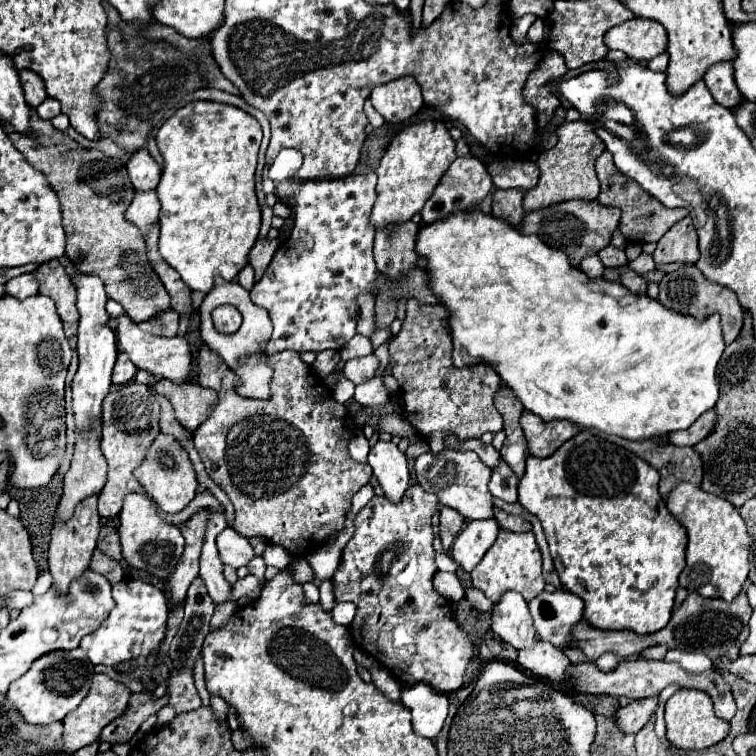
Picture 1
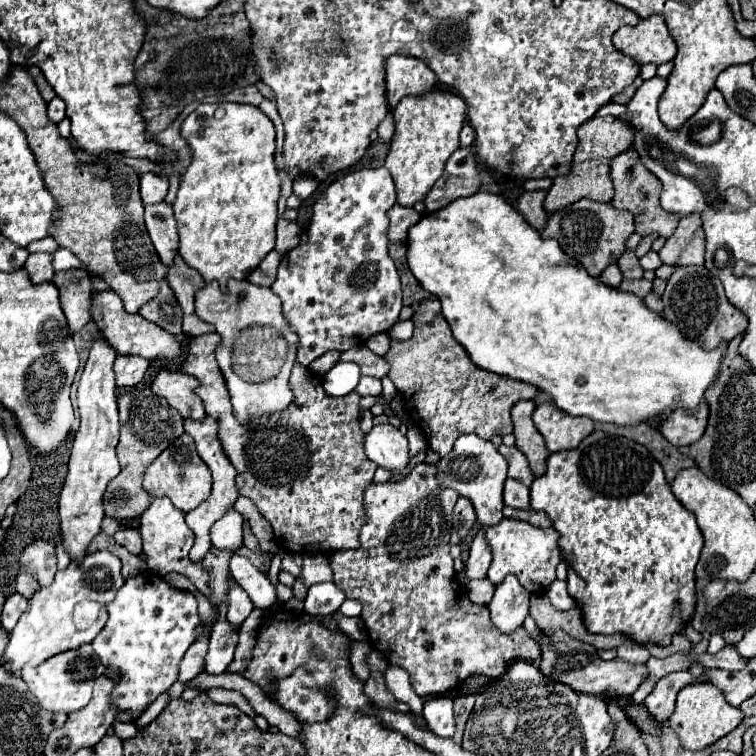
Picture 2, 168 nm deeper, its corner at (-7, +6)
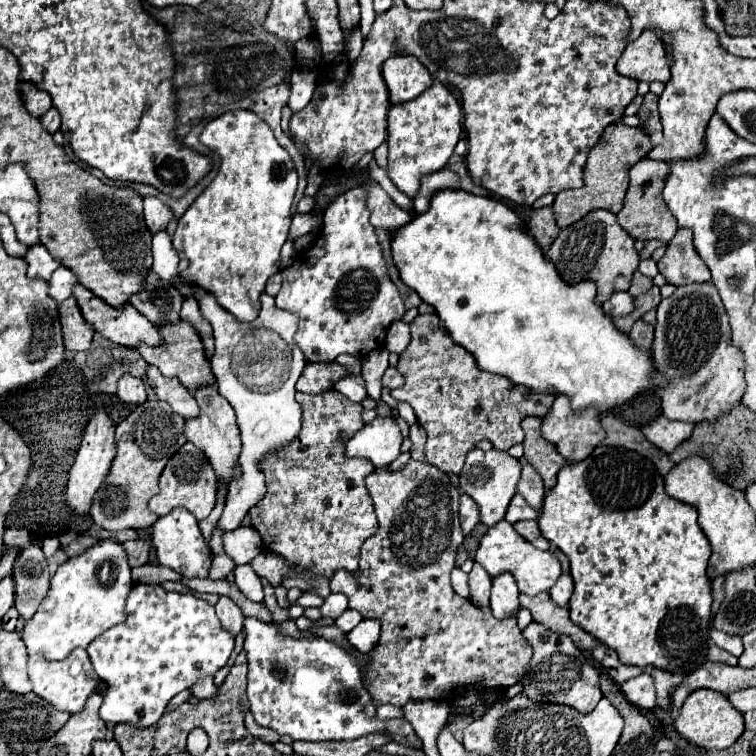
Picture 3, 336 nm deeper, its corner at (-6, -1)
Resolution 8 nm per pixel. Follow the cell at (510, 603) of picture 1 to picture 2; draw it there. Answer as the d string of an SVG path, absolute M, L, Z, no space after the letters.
M508 575L500 585L496 585L496 593L488 605L492 623L506 635L522 627L524 619L528 617L528 607L530 593L514 575Z

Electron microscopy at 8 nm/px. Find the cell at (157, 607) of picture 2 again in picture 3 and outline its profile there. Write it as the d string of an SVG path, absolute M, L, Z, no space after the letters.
M135 584L125 614L127 620L97 636L87 646L87 654L97 676L107 684L101 718L147 728L161 718L175 694L227 664L235 638L221 626L211 604L193 594L167 592L159 584Z

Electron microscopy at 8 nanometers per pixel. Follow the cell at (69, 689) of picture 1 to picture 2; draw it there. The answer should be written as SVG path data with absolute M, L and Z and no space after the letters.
M82 645L80 649L58 653L48 661L40 663L38 667L24 667L22 679L28 685L28 691L38 699L38 705L44 711L52 713L72 713L88 705L92 699L92 687L98 675L104 673L104 665L96 657L92 645Z

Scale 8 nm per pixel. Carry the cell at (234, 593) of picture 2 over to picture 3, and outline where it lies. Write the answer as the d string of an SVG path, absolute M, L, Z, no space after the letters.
M245 618L245 624L243 624L243 630L247 634L245 638L245 654L247 654L247 660L249 660L249 676L247 676L247 700L249 700L249 706L251 706L251 714L255 718L255 722L259 726L267 726L271 730L275 730L279 736L287 734L291 736L293 740L355 740L355 738L361 738L365 734L373 734L373 732L387 732L395 742L399 744L405 744L405 746L411 746L411 748L421 748L421 740L419 736L413 732L411 724L405 720L405 718L397 718L397 720L387 720L387 722L381 722L379 718L375 718L375 704L371 700L371 696L367 696L367 690L363 686L363 678L359 676L359 664L357 664L357 658L355 654L349 652L349 648L337 644L337 642L331 642L331 640L325 640L325 638L293 638L293 636L285 636L277 626L275 628L269 628L269 624L257 620L257 618Z

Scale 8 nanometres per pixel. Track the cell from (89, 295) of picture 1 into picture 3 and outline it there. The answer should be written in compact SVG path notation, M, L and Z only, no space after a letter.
M97 412L89 420L89 424L87 424L87 430L85 430L83 440L81 440L81 448L79 448L77 458L75 458L75 464L73 464L71 472L69 472L67 504L69 504L71 510L75 510L79 514L89 512L93 494L103 484L103 480L105 480L105 476L107 476L109 468L111 468L113 458L115 458L115 426L113 426L111 418L105 412Z

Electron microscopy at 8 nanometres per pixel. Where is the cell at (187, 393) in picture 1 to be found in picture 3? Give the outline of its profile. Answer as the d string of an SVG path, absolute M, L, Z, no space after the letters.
M149 366L147 382L155 390L157 398L167 402L173 408L173 412L177 412L185 420L199 416L199 406L197 406L193 394L187 392L187 388L183 388L183 384L179 384L177 378L165 378L155 366Z

